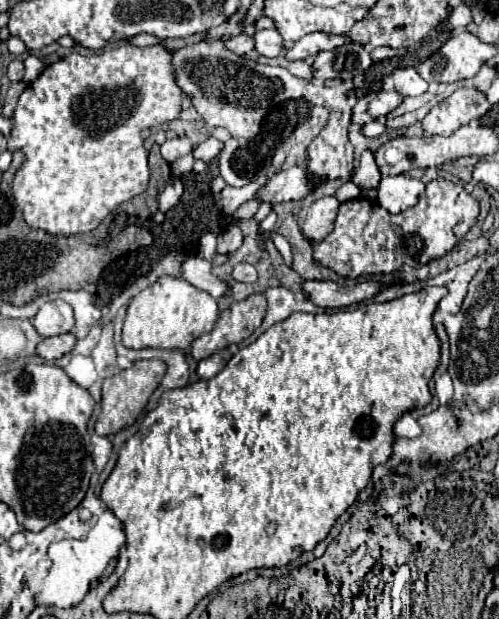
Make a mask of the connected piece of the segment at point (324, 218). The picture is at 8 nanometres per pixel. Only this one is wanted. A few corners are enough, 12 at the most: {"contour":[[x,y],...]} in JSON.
{"contour":[[316,200],[306,214],[304,238],[326,238],[334,228],[340,202]]}

